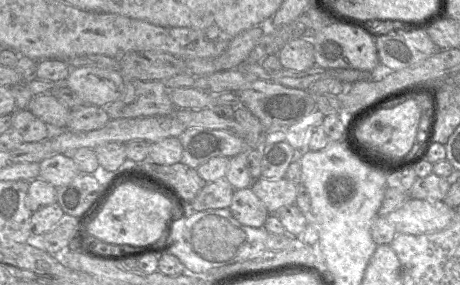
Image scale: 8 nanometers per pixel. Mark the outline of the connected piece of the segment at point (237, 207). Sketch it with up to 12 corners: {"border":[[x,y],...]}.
{"border":[[250,187],[234,191],[238,222],[262,227],[270,214]]}

